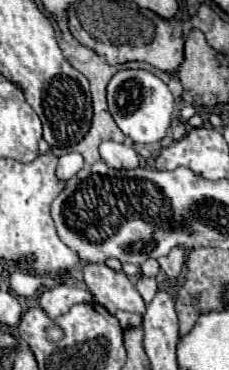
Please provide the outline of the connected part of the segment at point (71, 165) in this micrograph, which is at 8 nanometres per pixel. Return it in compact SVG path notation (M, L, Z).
M77 152L65 154L59 158L59 166L57 166L57 178L59 180L69 180L71 176L75 176L79 170L83 168L83 158Z

